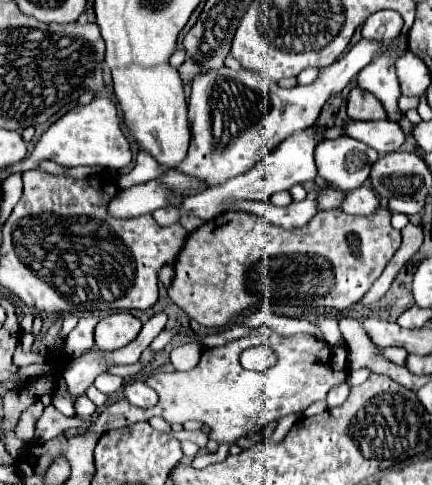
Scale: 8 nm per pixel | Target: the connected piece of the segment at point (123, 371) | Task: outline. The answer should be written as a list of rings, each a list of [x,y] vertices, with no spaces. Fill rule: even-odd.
[[[134,363],[134,365],[118,365],[118,367],[112,367],[108,373],[120,375],[120,377],[132,377],[132,375],[136,375],[142,367],[144,367],[142,363]]]

